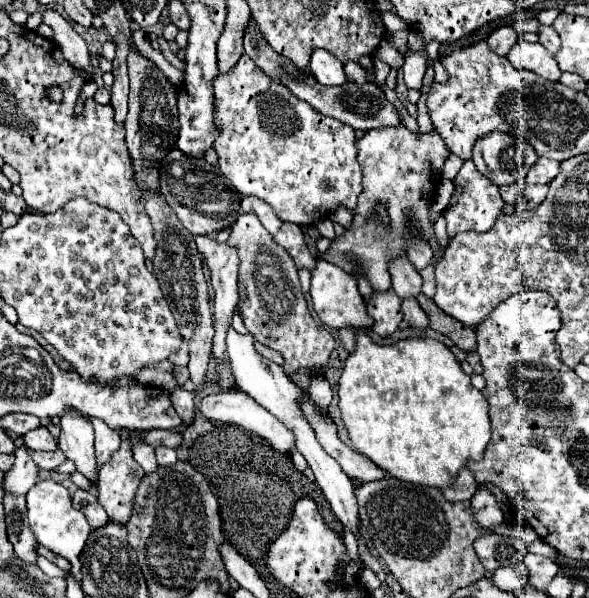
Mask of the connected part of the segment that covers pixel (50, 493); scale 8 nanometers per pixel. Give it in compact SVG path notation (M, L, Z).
M43 480L43 482L37 482L29 492L27 492L27 516L29 516L29 524L31 524L31 530L35 532L39 544L43 544L46 548L61 554L63 558L67 558L71 562L71 574L77 578L77 582L81 582L81 560L79 560L79 554L85 546L85 540L91 532L85 516L75 510L71 506L71 496L69 492L53 482L53 480Z

